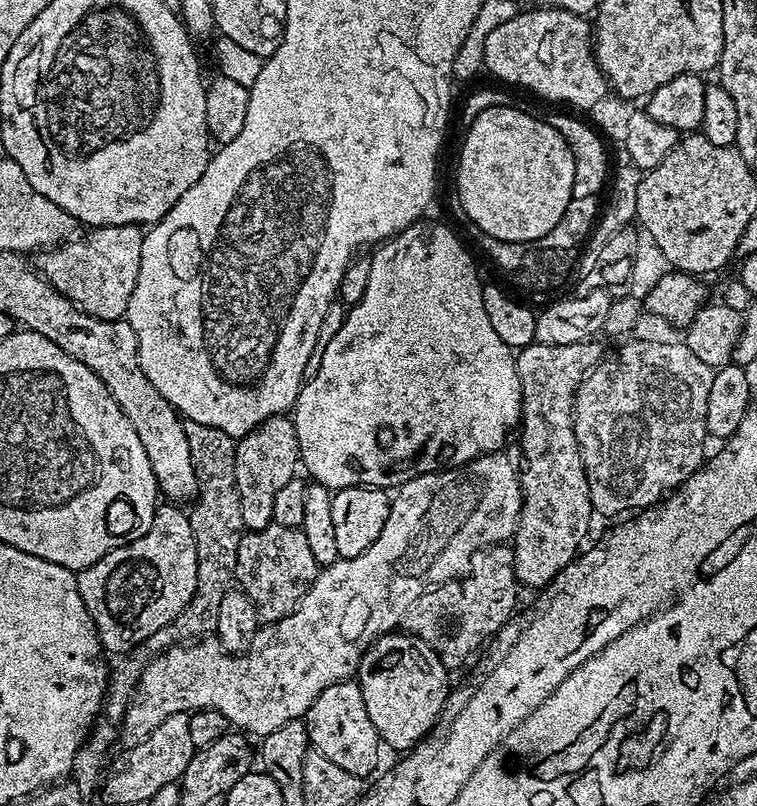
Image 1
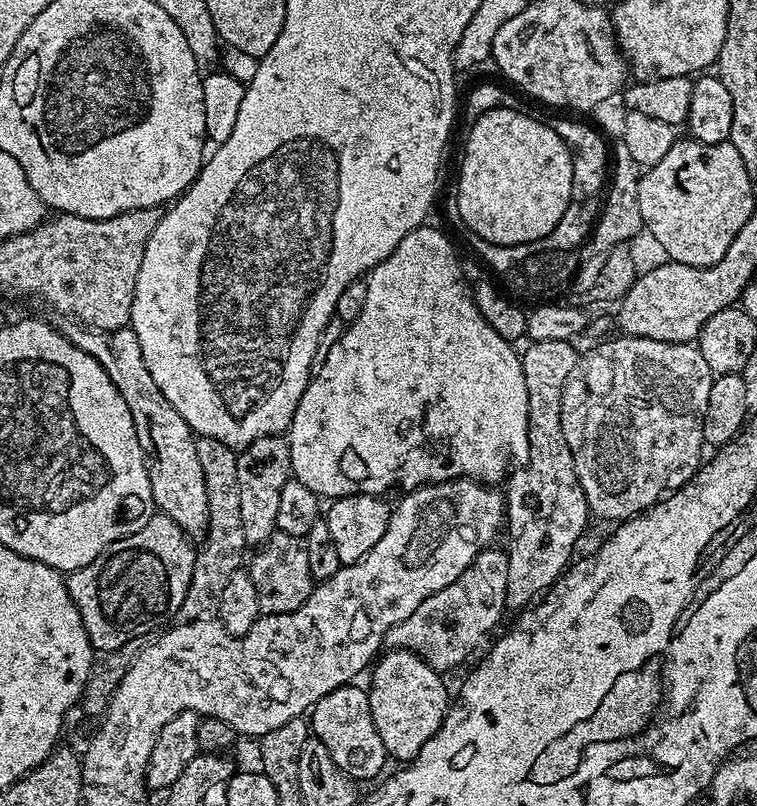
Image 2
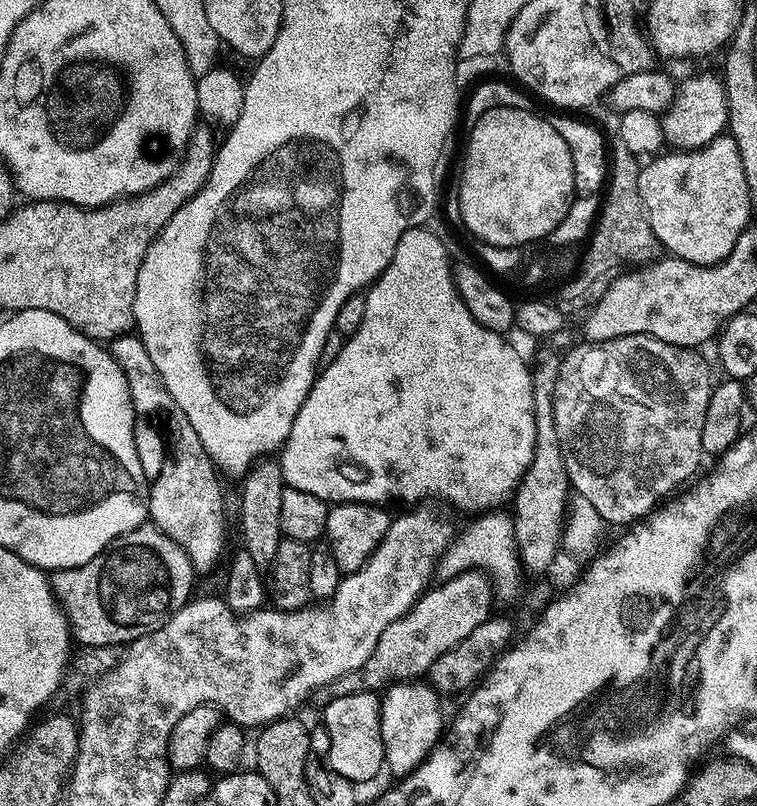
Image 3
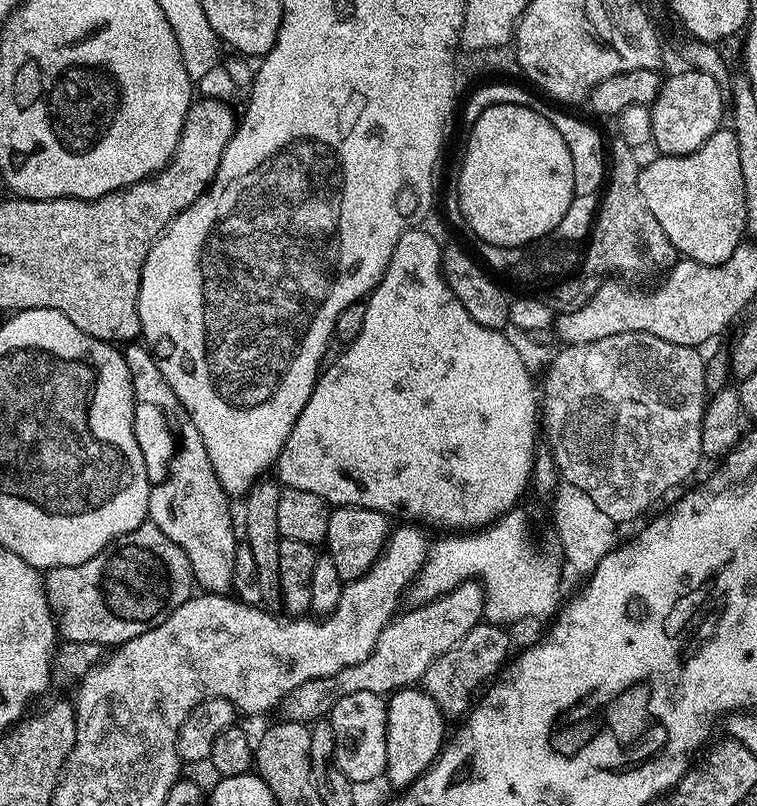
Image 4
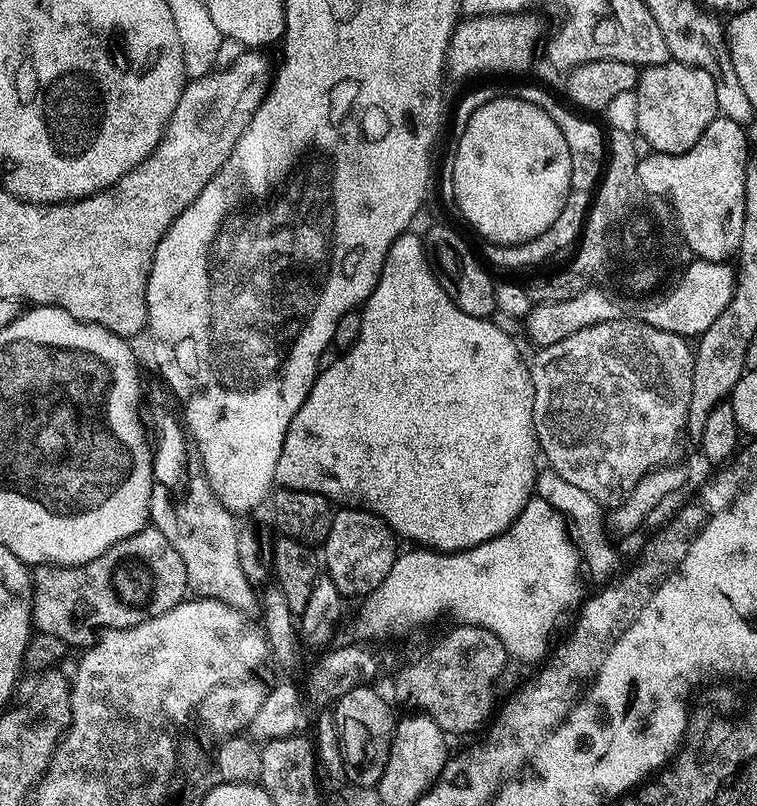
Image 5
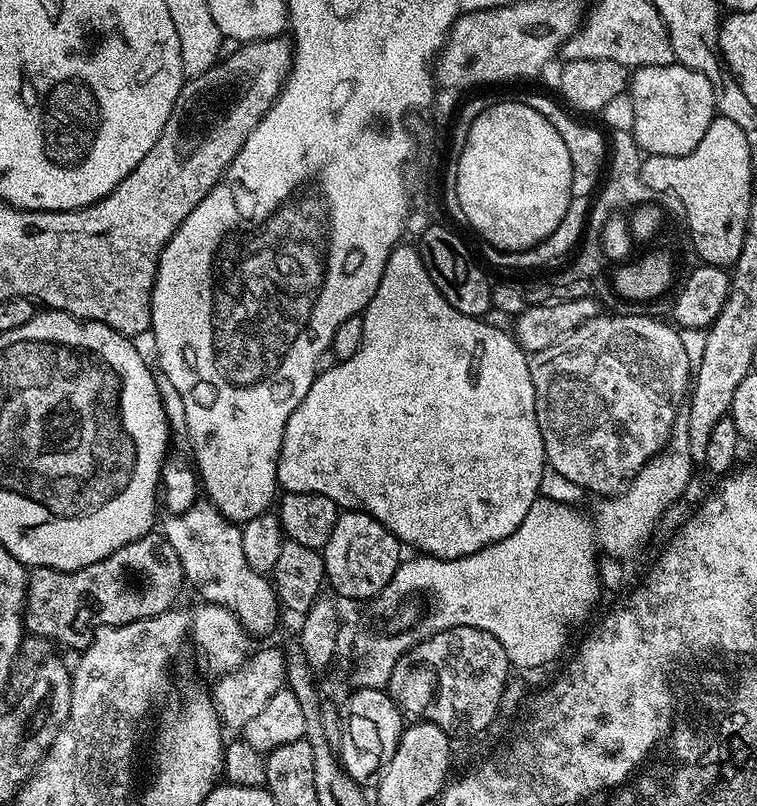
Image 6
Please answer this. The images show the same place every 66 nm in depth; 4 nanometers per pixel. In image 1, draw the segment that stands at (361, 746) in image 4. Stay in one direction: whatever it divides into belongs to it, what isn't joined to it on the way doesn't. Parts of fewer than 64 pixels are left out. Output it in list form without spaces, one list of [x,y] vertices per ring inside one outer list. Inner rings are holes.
[[[355,679],[326,686],[326,690],[314,698],[302,719],[308,731],[309,745],[315,751],[326,754],[330,762],[342,766],[342,770],[368,778],[381,767],[382,741],[374,730],[374,722],[370,722],[370,714],[366,714],[366,702],[362,702],[362,690]]]

